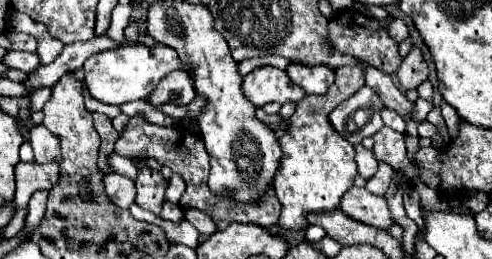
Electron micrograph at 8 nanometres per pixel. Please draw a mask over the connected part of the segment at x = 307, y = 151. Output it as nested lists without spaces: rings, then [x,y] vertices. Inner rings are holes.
[[[344,66],[336,70],[336,82],[332,84],[332,88],[322,94],[322,96],[306,96],[300,104],[296,104],[296,112],[290,118],[290,128],[286,132],[286,136],[282,136],[278,140],[284,156],[280,160],[280,170],[274,178],[274,190],[276,196],[282,204],[282,214],[278,220],[278,226],[284,230],[306,230],[308,228],[308,220],[306,216],[310,212],[330,212],[334,208],[338,208],[340,198],[344,196],[344,192],[352,186],[354,178],[356,178],[356,162],[354,162],[354,146],[348,144],[348,140],[344,140],[328,122],[328,114],[344,100],[348,100],[356,90],[360,90],[364,86],[364,70],[362,66]]]

